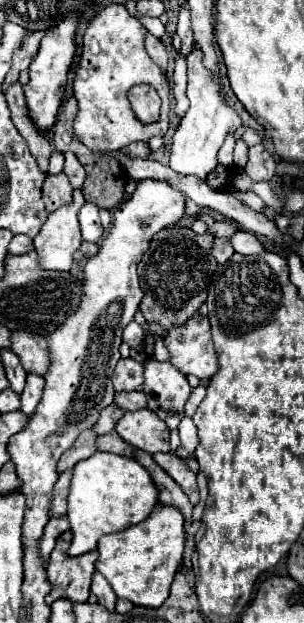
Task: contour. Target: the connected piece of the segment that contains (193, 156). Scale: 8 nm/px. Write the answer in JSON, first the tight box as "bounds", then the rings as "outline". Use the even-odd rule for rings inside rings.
{"bounds":[170,45,242,179],"outline":[[[198,45],[192,47],[192,51],[186,57],[188,63],[188,89],[186,97],[190,101],[190,107],[186,115],[182,117],[174,137],[172,137],[172,149],[170,149],[170,167],[180,175],[196,175],[200,179],[206,179],[206,175],[216,167],[216,155],[222,147],[226,135],[230,129],[238,129],[242,125],[240,115],[236,109],[224,101],[220,93],[220,85],[214,79],[212,71],[204,67],[204,57]]]}

